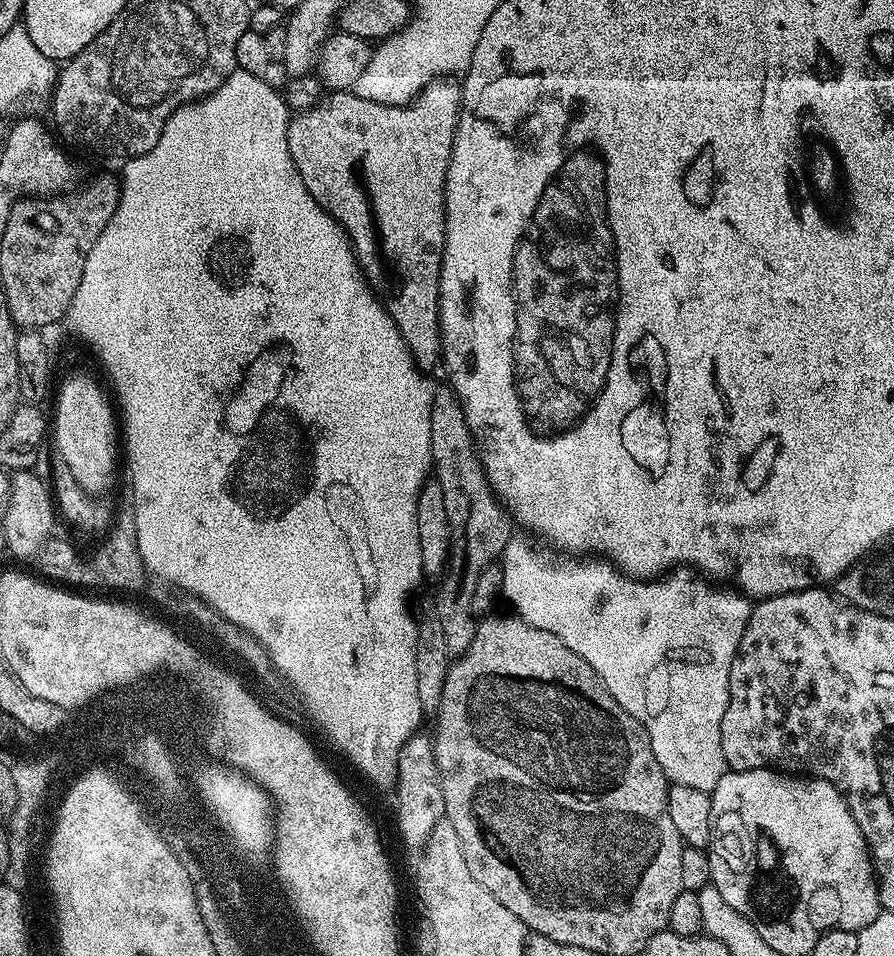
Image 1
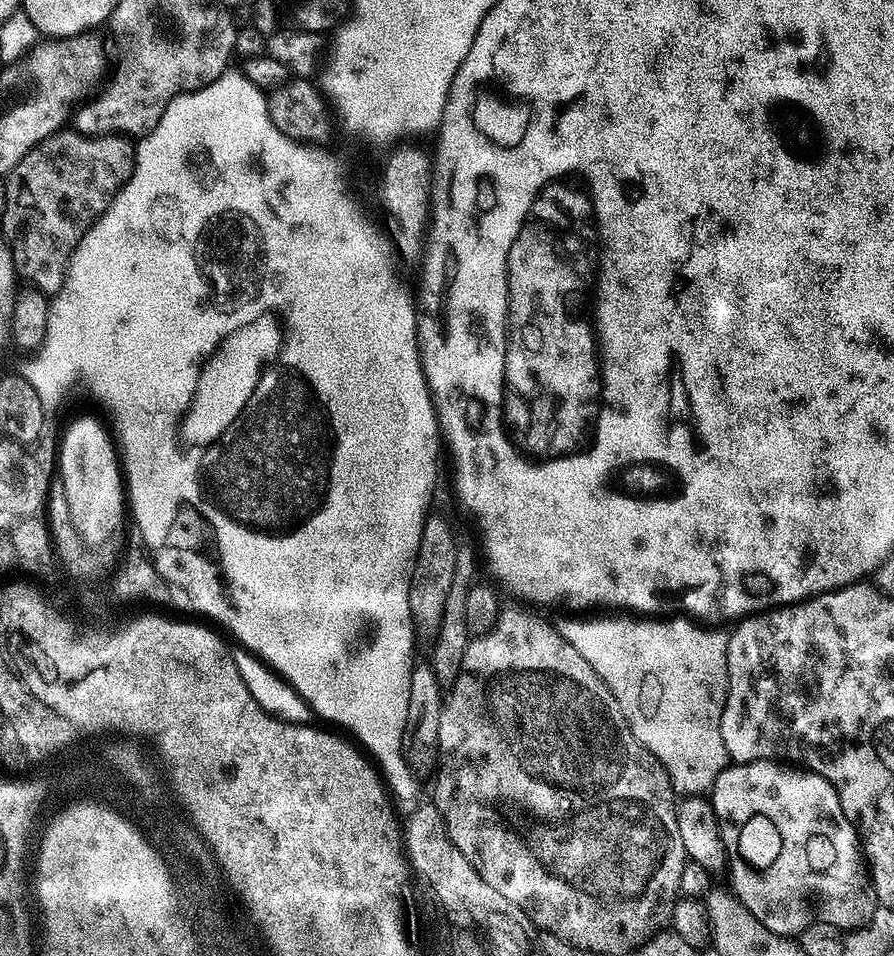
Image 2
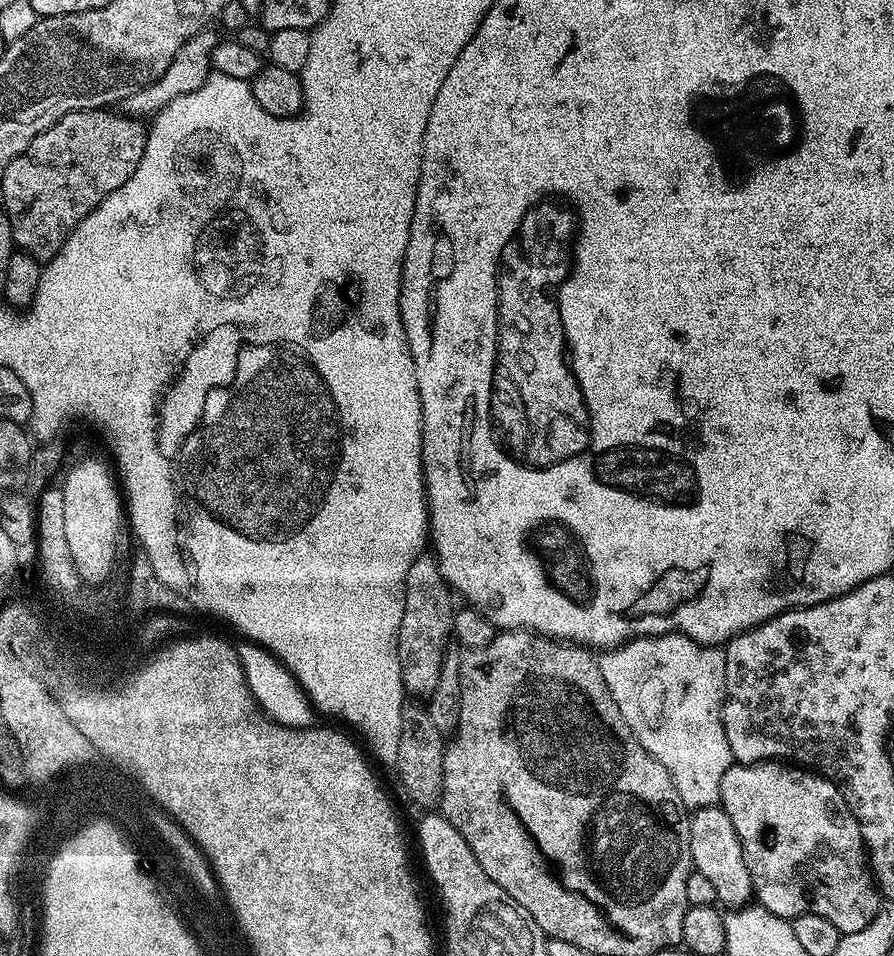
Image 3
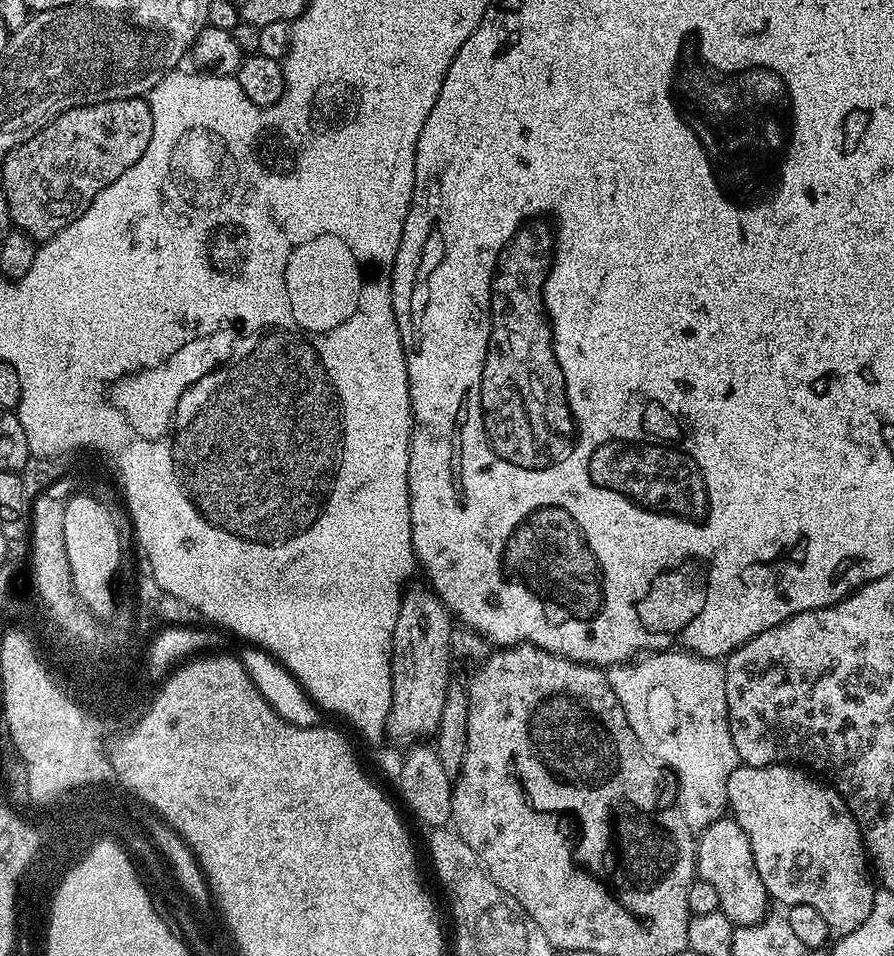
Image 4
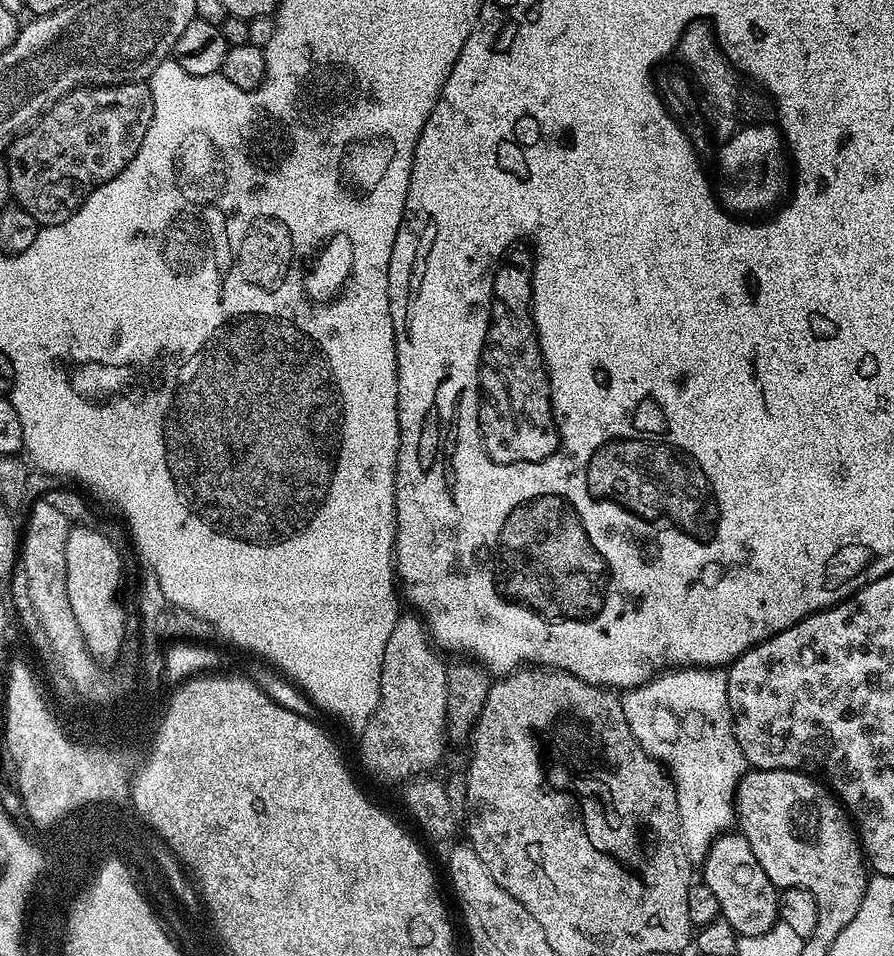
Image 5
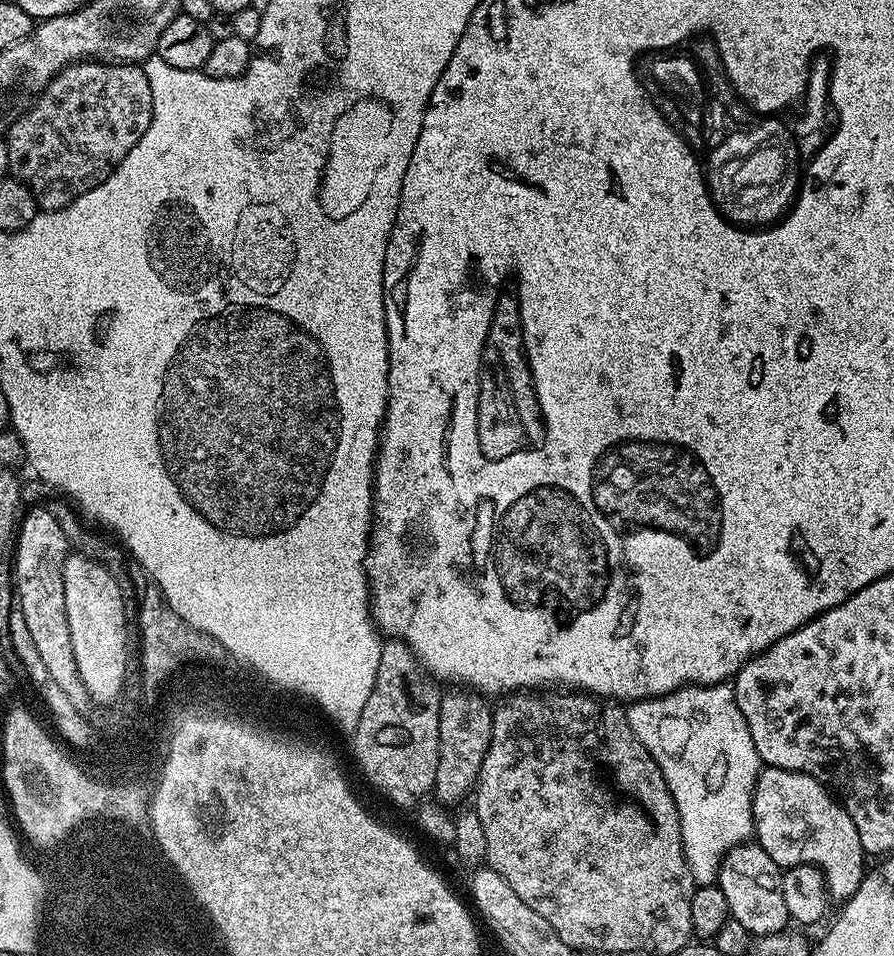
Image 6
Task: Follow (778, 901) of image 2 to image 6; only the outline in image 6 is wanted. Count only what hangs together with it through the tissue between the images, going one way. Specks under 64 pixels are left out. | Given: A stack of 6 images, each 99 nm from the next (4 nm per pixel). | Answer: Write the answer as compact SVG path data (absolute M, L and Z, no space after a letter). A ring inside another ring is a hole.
M769 767L761 771L756 778L756 789L752 791L752 831L755 843L766 850L773 865L781 864L784 870L797 868L799 864L810 864L821 869L828 885L828 895L833 901L850 899L866 875L866 853L854 822L843 808L834 803L832 793L805 772L787 772L784 768Z

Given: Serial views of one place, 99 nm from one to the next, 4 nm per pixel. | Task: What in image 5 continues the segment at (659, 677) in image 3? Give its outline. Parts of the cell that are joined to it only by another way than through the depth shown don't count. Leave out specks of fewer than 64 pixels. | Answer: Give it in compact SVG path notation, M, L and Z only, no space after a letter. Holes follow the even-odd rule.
M649 682L642 688L625 691L621 706L634 738L649 756L659 761L670 773L677 792L681 838L684 839L690 860L700 862L712 843L737 823L736 787L740 785L740 777L749 767L749 762L736 741L728 693L723 687L716 688L713 692L699 692L688 684L680 684L673 692L667 692L662 685L656 683L660 682Z

